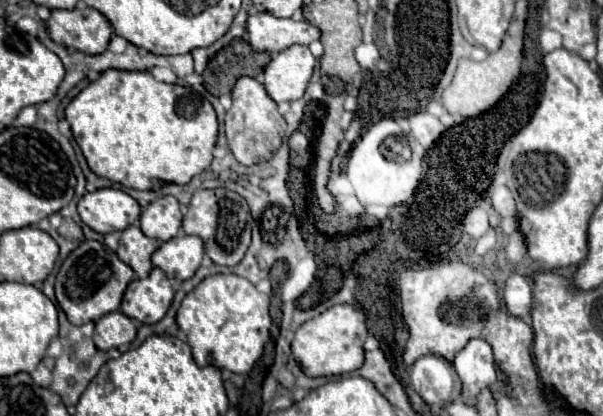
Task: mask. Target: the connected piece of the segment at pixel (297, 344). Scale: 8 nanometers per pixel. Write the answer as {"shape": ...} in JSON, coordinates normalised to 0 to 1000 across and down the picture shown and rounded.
{"shape":[[[590,724],[585,733],[554,733],[554,738],[541,743],[537,752],[531,752],[527,762],[521,762],[521,767],[514,767],[494,786],[494,796],[484,815],[484,853],[511,906],[554,906],[554,901],[584,897],[594,887],[594,877],[600,877],[600,820],[607,815],[607,805],[610,805],[607,762],[592,740]]]}

